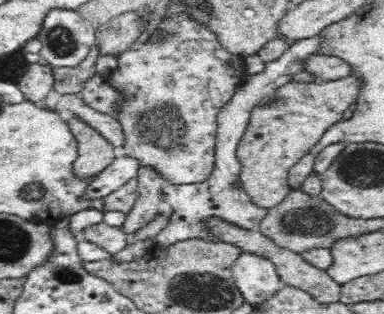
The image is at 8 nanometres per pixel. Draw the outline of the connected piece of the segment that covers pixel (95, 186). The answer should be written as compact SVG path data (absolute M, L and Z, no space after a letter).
M117 154L114 162L100 174L96 174L96 178L86 187L86 197L89 199L104 198L117 191L124 183L138 177L140 167L137 158Z

